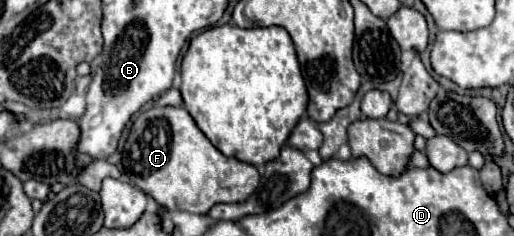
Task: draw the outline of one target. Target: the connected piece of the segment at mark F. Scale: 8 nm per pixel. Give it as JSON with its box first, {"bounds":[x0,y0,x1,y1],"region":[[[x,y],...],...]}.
{"bounds":[123,107,259,213],"region":[[[151,107],[133,121],[123,147],[123,169],[129,175],[131,183],[145,195],[153,197],[159,207],[189,213],[209,213],[209,209],[217,203],[241,203],[259,185],[257,169],[249,163],[243,163],[235,157],[225,157],[221,151],[217,151],[211,141],[197,129],[195,121],[183,107]]]}

